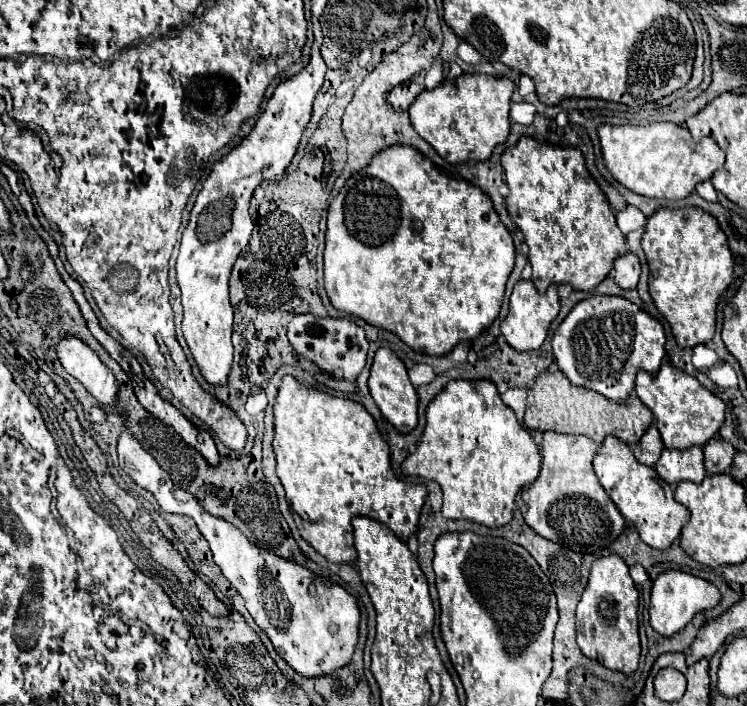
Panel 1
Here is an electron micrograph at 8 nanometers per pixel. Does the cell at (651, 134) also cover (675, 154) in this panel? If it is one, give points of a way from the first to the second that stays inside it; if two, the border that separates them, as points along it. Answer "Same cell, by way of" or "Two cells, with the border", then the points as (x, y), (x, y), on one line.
Same cell, by way of (660, 145)

